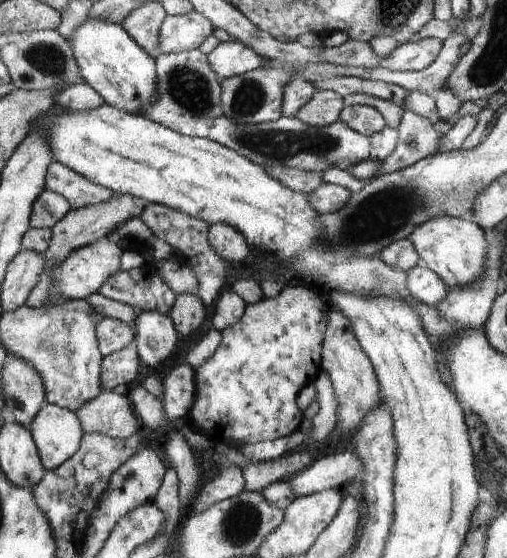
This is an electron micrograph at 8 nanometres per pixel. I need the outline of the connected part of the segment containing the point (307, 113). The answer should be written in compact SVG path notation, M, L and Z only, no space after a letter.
M317 90L312 101L296 117L306 125L323 128L341 121L343 109L346 109L346 102L338 92Z

